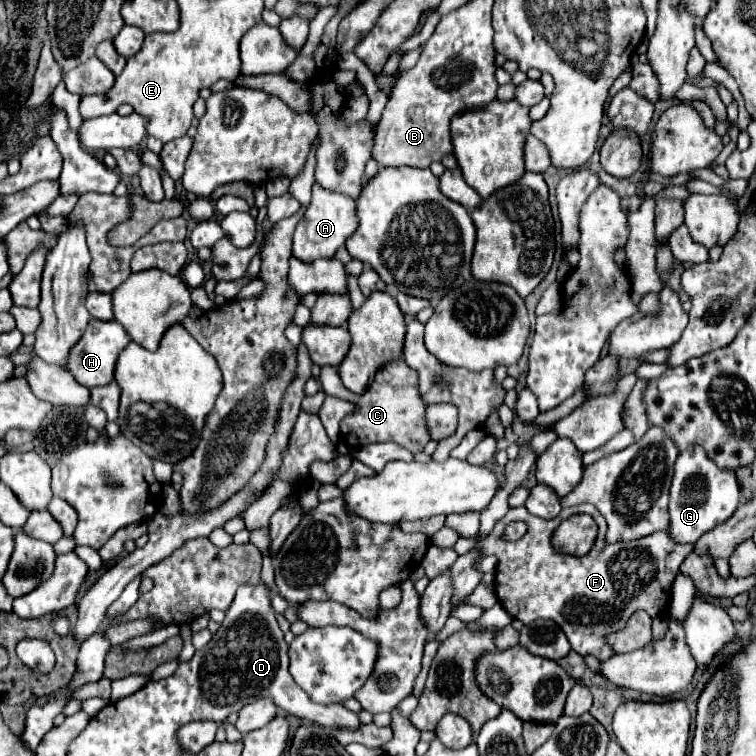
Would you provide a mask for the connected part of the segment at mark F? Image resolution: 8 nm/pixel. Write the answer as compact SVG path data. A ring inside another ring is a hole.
M589 503L563 509L555 519L549 521L531 515L525 507L517 507L509 509L497 527L485 535L485 539L481 539L481 535L469 539L461 537L453 549L459 555L465 555L473 549L479 549L481 553L495 553L495 593L503 609L525 625L535 619L553 619L567 635L573 651L577 651L581 657L593 655L601 661L615 655L607 641L609 631L617 631L617 627L621 627L621 623L625 623L633 611L643 609L649 611L651 619L657 619L661 611L669 609L675 575L679 573L685 555L693 551L693 545L677 545L665 531L629 543L607 545L605 529L607 525L603 515ZM575 513L595 517L599 527L595 545L583 557L559 553L551 543L553 531ZM511 521L525 521L529 525L527 535L521 541L501 541L503 529Z

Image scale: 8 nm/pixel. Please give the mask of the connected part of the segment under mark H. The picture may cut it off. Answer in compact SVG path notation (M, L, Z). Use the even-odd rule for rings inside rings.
M91 319L83 337L79 343L73 345L73 351L69 351L69 363L65 365L67 371L85 387L93 389L99 385L107 385L113 381L113 371L115 371L115 361L121 349L131 341L127 331L121 327L117 321L99 321Z

